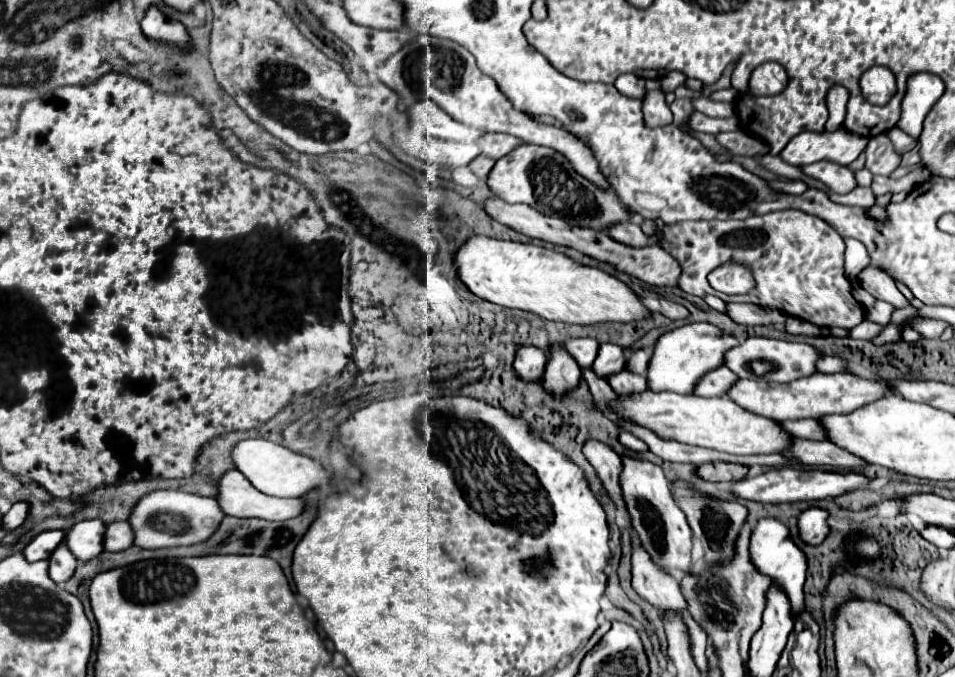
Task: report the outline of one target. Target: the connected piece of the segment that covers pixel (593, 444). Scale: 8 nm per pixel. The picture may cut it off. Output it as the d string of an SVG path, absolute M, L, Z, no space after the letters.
M587 440L583 446L583 454L589 460L589 464L597 470L597 476L603 480L611 500L617 504L617 510L627 516L625 502L621 498L621 488L619 488L619 474L621 474L621 458L615 454L607 444L599 440Z

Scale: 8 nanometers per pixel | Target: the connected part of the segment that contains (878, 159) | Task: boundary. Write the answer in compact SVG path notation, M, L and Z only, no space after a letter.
M879 134L879 136L869 138L869 144L865 148L865 154L867 154L865 168L871 174L889 176L901 164L901 156L895 152L891 140L885 134Z

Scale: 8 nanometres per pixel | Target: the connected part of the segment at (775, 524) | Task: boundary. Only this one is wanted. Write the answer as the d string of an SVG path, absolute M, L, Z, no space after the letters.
M761 518L753 530L749 552L751 552L751 562L757 566L757 570L765 572L767 576L771 576L773 582L783 586L783 590L787 592L787 596L791 600L793 616L797 612L801 612L801 608L805 604L803 602L803 584L805 584L805 576L807 576L807 556L791 540L789 526L785 522L781 522L779 518Z

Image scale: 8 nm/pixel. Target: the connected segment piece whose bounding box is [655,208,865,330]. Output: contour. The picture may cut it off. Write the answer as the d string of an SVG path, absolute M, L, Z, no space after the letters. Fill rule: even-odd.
M789 208L747 220L701 220L657 226L655 232L661 232L657 246L681 262L677 286L685 294L699 298L713 294L723 302L745 302L775 308L783 314L829 328L851 330L865 318L865 310L851 296L851 282L845 278L845 242L833 226L817 216ZM727 260L745 262L753 268L757 286L749 294L727 296L709 286L707 274Z

